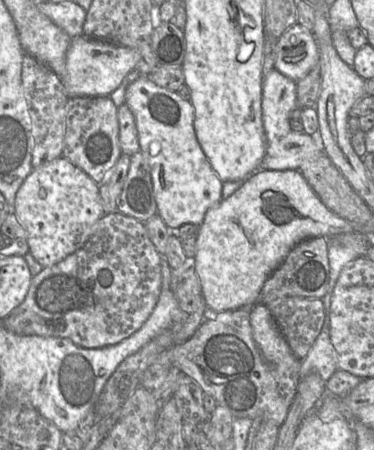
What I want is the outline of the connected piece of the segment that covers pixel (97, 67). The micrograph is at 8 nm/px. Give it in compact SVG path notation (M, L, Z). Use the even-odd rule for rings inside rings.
M84 35L71 39L66 52L66 74L61 77L69 98L109 96L122 83L125 76L135 69L140 59L138 51L132 47L112 44Z

